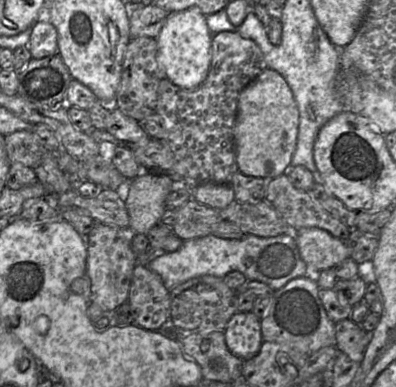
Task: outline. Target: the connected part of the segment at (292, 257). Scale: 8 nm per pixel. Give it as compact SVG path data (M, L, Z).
M293 231L275 237L245 235L241 239L224 239L210 234L185 240L178 250L161 256L154 255L146 264L161 277L169 292L195 277L212 275L223 278L233 271L241 272L247 280L263 282L276 291L290 280L305 276L307 271L307 265L300 257Z

